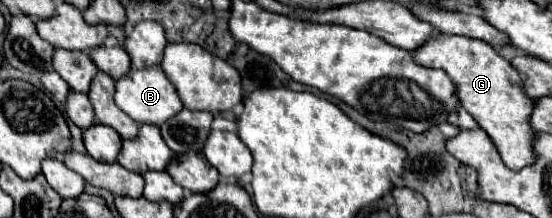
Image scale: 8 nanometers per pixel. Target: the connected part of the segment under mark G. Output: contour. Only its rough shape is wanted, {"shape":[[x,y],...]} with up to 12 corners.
{"shape":[[436,32],[412,52],[442,68],[504,164],[534,162],[532,98],[488,42]]}

